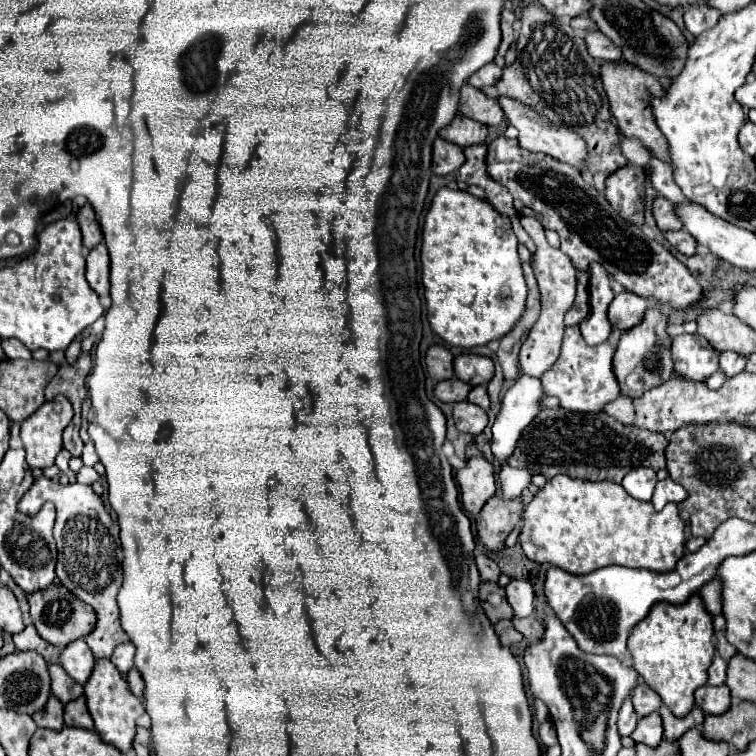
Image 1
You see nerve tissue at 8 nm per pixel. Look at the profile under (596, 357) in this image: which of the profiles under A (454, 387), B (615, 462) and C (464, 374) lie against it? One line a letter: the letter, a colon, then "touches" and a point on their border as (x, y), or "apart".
A: apart
B: touches (580, 411)
C: apart

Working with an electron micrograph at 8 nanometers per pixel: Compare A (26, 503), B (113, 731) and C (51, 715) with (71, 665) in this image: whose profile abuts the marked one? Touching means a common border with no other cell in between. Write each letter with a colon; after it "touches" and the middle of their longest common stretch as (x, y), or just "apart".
A: touches (89, 648)
B: touches (90, 672)
C: apart

